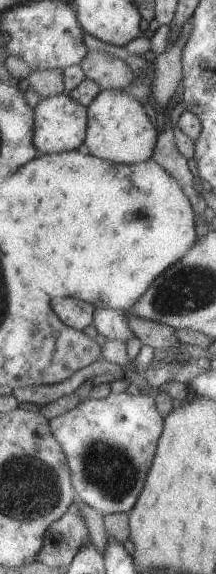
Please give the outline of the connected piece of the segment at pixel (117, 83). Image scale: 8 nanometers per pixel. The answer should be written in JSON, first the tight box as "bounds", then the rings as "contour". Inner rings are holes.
{"bounds":[78,50,133,90],"contour":[[[88,50],[78,65],[101,90],[127,90],[133,78],[132,70],[122,59],[105,51]]]}

